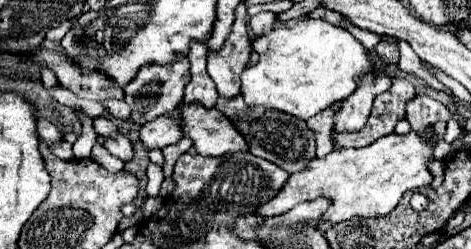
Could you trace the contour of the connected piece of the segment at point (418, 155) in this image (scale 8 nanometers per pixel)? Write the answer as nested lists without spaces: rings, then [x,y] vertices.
[[[414,130],[408,134],[408,136],[398,136],[398,134],[390,134],[390,136],[384,136],[380,140],[376,140],[374,144],[366,146],[366,148],[334,148],[328,156],[324,158],[314,158],[310,160],[310,164],[296,172],[296,174],[290,174],[286,184],[280,188],[280,192],[264,202],[262,206],[258,206],[256,214],[258,216],[278,216],[278,214],[284,214],[288,212],[292,206],[296,206],[298,202],[304,202],[304,200],[314,200],[318,196],[326,196],[332,204],[330,208],[322,214],[320,220],[310,220],[306,224],[310,224],[312,228],[318,228],[320,224],[324,222],[342,222],[342,220],[350,220],[354,216],[362,216],[362,218],[376,218],[376,216],[386,216],[394,210],[394,206],[400,202],[400,198],[408,192],[408,190],[414,190],[414,188],[422,188],[422,186],[428,186],[432,182],[432,174],[428,172],[428,162],[432,162],[432,146],[428,146]]]

